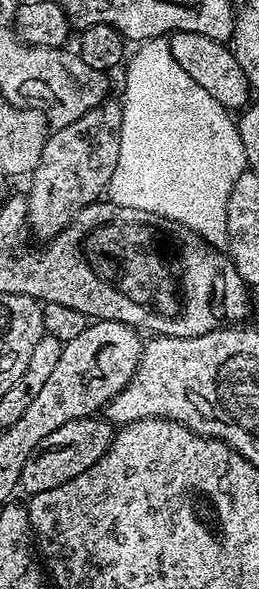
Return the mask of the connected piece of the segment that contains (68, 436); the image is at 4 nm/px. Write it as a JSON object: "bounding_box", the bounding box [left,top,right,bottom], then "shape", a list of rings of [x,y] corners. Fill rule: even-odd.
{"bounding_box":[20,417,113,497],"shape":[[[103,417],[75,419],[62,425],[60,429],[54,429],[54,433],[47,437],[46,446],[37,450],[22,469],[20,487],[25,491],[25,496],[31,497],[50,489],[58,489],[58,485],[66,485],[66,481],[86,473],[86,469],[94,466],[108,452],[113,438],[113,424]]]}

